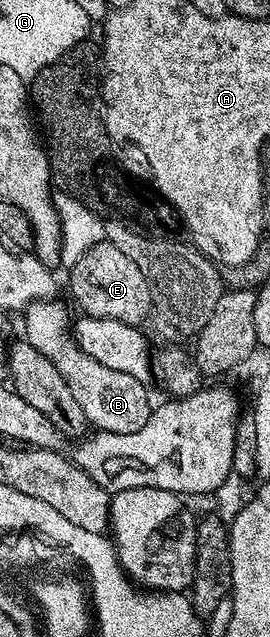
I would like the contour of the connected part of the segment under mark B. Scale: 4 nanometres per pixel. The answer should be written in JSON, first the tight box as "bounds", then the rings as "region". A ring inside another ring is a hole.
{"bounds":[22,299,152,433],"region":[[[56,299],[38,300],[26,308],[22,317],[25,340],[60,370],[72,391],[72,397],[76,397],[80,409],[84,409],[87,424],[112,433],[136,433],[136,429],[144,429],[152,410],[150,395],[146,392],[147,384],[137,381],[128,373],[100,365],[92,356],[80,350],[73,339],[68,311],[58,302]]]}

